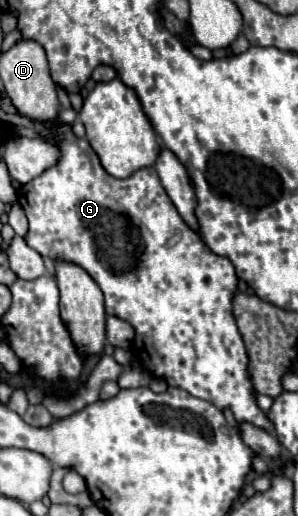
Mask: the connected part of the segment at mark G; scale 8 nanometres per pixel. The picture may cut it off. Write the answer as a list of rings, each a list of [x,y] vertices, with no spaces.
[[[60,127],[54,135],[60,137],[62,151],[58,165],[36,177],[32,187],[24,185],[18,197],[30,223],[24,241],[42,257],[82,267],[98,283],[104,293],[106,313],[128,321],[136,329],[136,359],[152,377],[162,377],[170,387],[180,387],[198,399],[214,403],[218,409],[232,409],[238,423],[248,421],[272,431],[270,419],[256,405],[254,387],[246,371],[248,355],[232,317],[232,297],[238,285],[232,263],[214,255],[200,235],[182,221],[154,167],[140,169],[128,179],[116,179],[104,171],[90,143],[74,137],[70,127]]]

